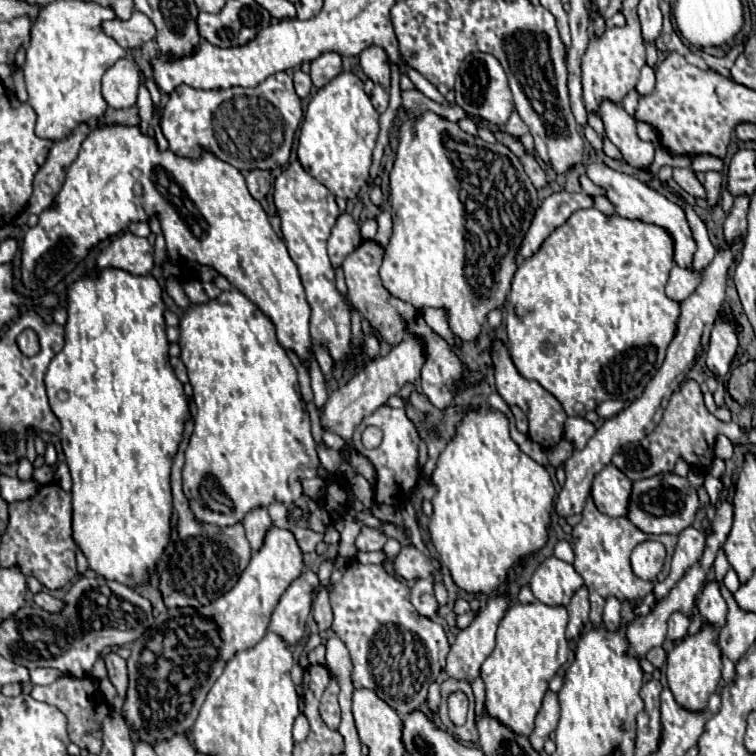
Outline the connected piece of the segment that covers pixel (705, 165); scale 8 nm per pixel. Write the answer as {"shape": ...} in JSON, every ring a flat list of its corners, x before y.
{"shape":[[699,155,694,157,691,163,691,169,694,172,707,172,707,171,724,171,724,162,722,159,710,155]]}

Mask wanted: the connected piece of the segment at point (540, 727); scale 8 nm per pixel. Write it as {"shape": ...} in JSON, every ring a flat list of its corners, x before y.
{"shape":[[548,690,548,694,544,696,544,702,542,702,542,708,536,716,536,726,532,730,532,734,528,736,530,744,534,746,534,750,542,752,544,748,544,742,546,738,550,736,550,732,556,728,558,724,558,718,560,718,560,706,558,706,558,698,554,692]]}

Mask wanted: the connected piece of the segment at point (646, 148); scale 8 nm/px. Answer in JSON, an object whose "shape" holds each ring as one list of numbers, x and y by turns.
{"shape":[[602,100,598,110,606,136,612,140,612,144,618,146,624,160,634,168,644,168,654,158,654,146,652,142,642,142,636,136,636,122,634,118,622,108,622,104]]}

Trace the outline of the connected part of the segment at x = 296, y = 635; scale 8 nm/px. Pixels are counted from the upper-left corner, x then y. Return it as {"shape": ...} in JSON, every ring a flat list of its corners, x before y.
{"shape":[[304,570,282,594,272,620,270,620,270,630,280,634,286,644,296,644,306,626,306,618,312,610,312,600,314,600,314,588,318,586,318,576,314,570]]}

